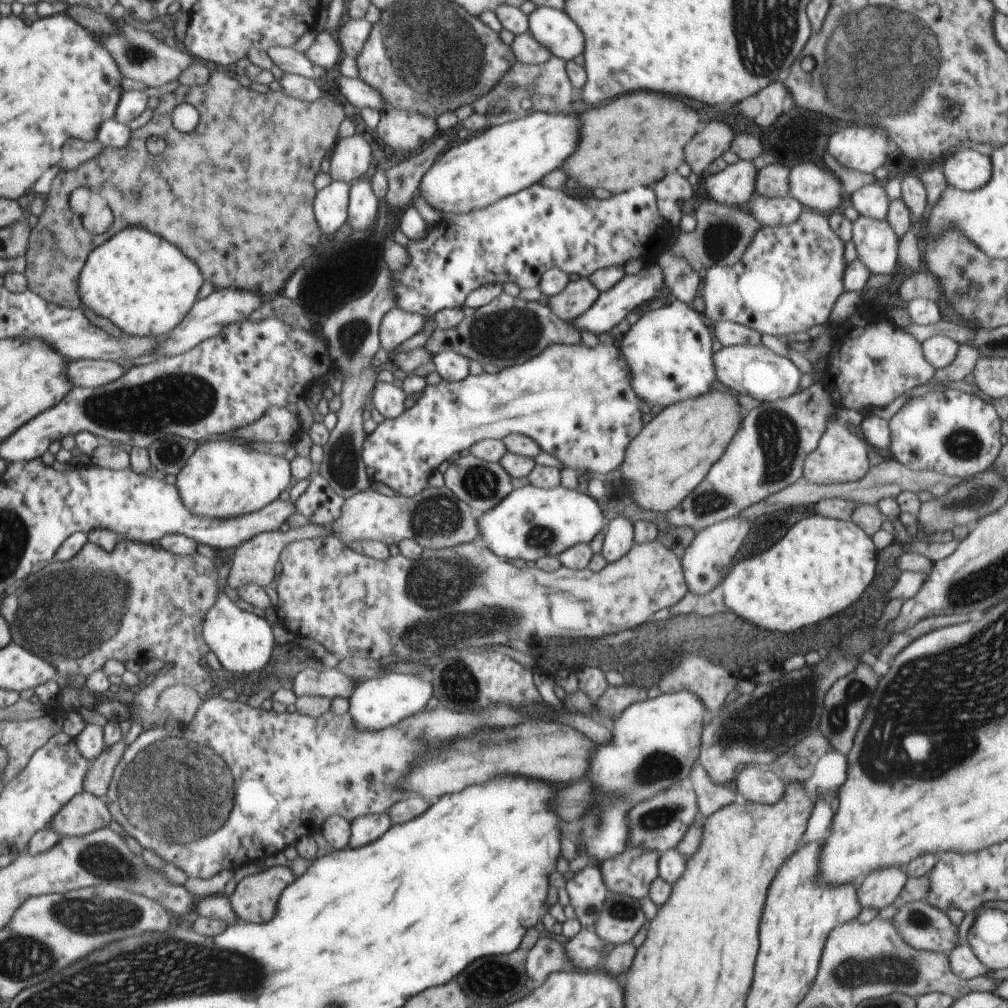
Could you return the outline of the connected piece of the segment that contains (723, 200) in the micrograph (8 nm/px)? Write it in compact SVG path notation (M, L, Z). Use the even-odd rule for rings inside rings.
M739 159L738 162L729 164L724 170L714 175L704 176L700 185L706 189L707 198L714 199L720 204L742 206L754 195L758 170L753 161Z

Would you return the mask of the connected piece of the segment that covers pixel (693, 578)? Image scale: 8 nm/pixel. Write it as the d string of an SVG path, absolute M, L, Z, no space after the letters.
M734 517L726 519L713 525L704 527L695 533L695 537L685 548L681 560L684 571L685 584L688 590L696 596L704 596L710 590L714 590L716 586L722 582L730 569L730 562L734 562L734 556L740 548L740 544L746 538L746 532L749 531L752 521L742 520Z

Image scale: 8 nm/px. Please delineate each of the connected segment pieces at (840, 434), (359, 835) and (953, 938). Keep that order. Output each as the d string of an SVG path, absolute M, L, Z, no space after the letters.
M835 416L830 417L817 447L805 458L803 478L815 485L851 483L861 479L871 467L868 460L870 447L868 449L864 441L859 430L851 429L850 426Z
M388 812L364 815L351 822L351 839L348 848L357 849L380 838L391 827Z
M926 900L899 907L891 921L912 948L949 954L961 943L958 927L942 909Z

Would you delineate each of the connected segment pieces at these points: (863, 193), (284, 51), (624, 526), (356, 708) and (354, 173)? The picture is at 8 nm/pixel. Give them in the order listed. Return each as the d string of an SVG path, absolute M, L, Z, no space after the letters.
M877 181L852 193L853 207L860 215L880 220L887 218L889 202L884 185L885 182Z
M275 46L267 50L270 60L284 73L294 73L309 79L317 80L326 72L320 66L312 64L304 53L294 50L294 47Z
M622 515L610 518L604 528L604 542L600 554L608 563L621 559L635 543L634 523Z
M386 674L358 685L349 698L349 712L360 730L379 731L425 709L432 698L432 683L421 675Z
M361 135L340 137L330 156L331 180L351 184L368 172L370 162L372 162L372 149Z

